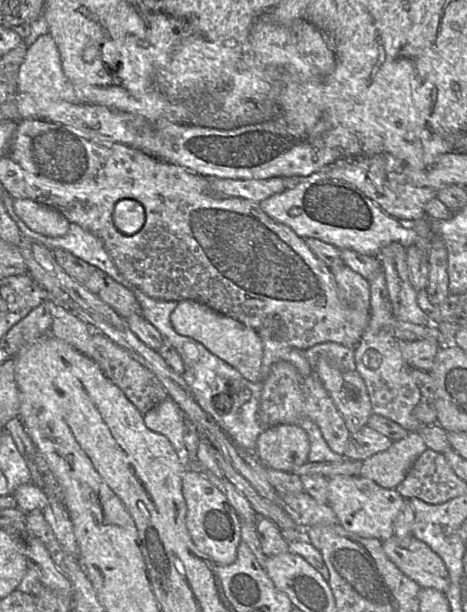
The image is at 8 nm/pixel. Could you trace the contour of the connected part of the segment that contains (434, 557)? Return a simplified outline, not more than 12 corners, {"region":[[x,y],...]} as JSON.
{"region":[[413,535],[382,541],[387,557],[421,588],[447,592],[445,563]]}

